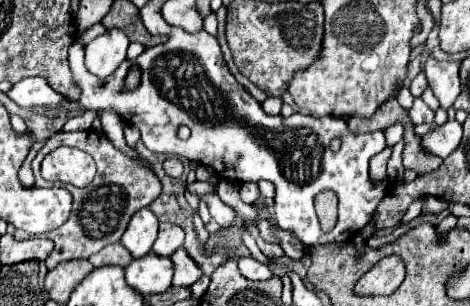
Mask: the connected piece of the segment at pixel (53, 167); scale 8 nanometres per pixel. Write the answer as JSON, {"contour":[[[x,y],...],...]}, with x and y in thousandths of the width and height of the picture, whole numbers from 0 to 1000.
{"contour":[[[126,480],[91,520],[87,572],[102,592],[134,592],[160,611],[185,611],[194,578],[202,578],[202,526],[194,507],[168,487]]]}

